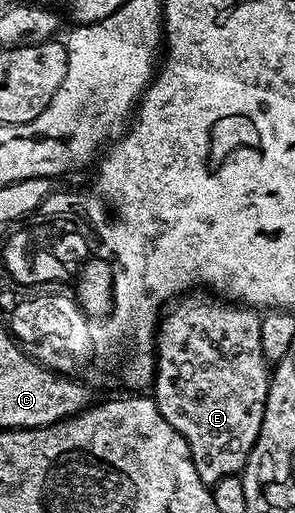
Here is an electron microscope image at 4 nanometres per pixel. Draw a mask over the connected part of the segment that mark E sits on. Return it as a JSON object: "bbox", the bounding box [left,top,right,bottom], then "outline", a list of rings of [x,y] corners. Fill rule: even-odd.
{"bbox":[154,296,270,488],"outline":[[[196,296],[181,297],[171,307],[173,310],[161,320],[160,330],[158,326],[154,397],[158,412],[162,412],[164,419],[186,440],[194,468],[198,468],[198,476],[211,488],[226,476],[240,474],[248,463],[264,419],[270,363],[262,348],[261,315],[253,307],[226,304],[220,296],[192,297]]]}

